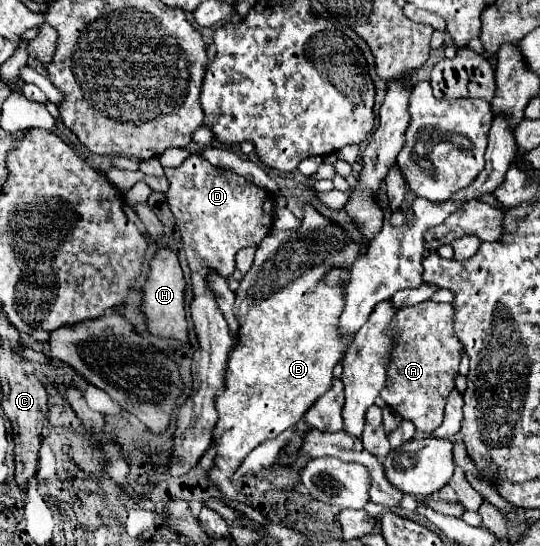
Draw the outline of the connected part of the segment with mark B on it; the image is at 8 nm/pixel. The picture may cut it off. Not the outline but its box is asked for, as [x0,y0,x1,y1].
[211,205,359,503]

